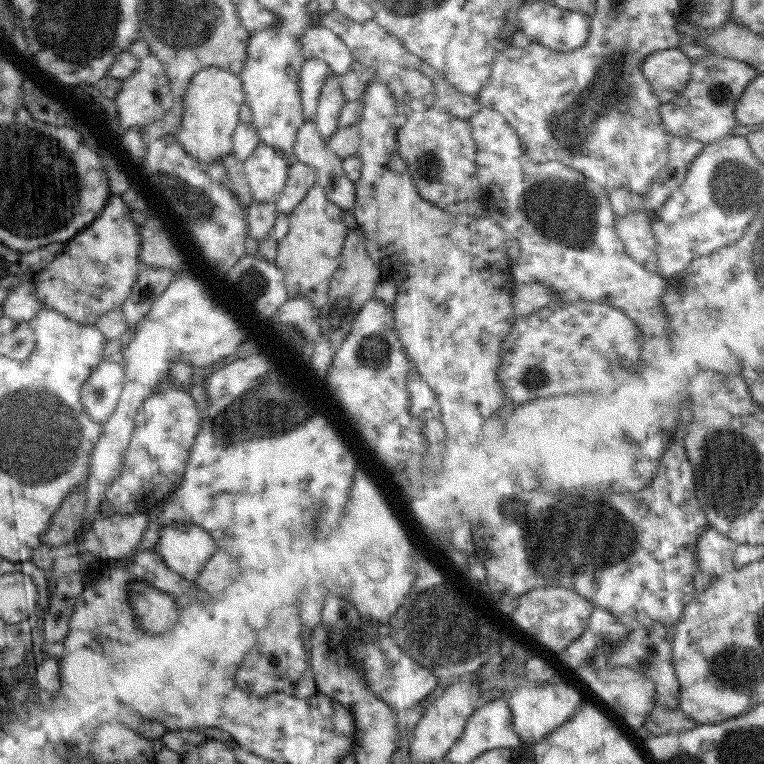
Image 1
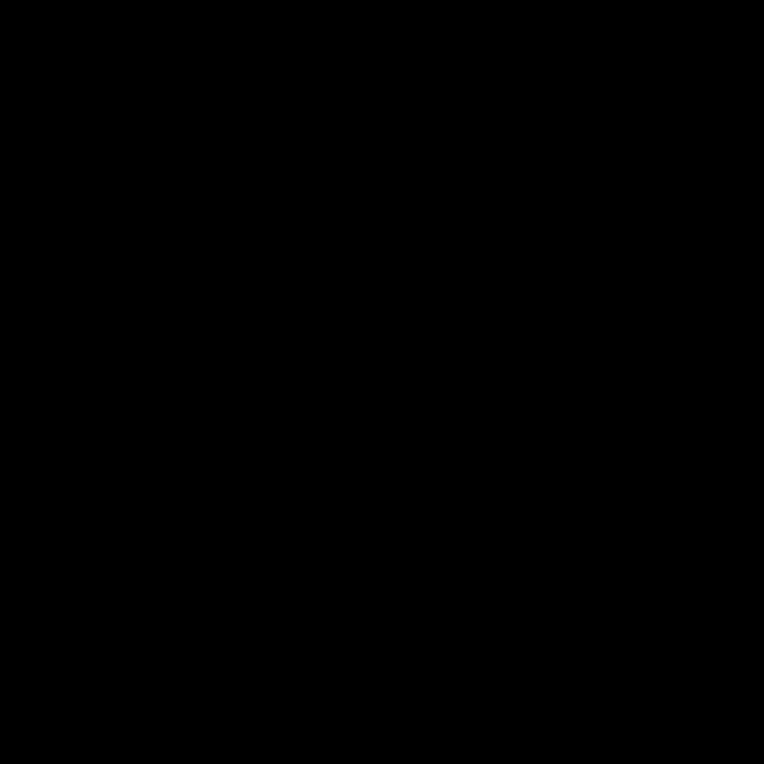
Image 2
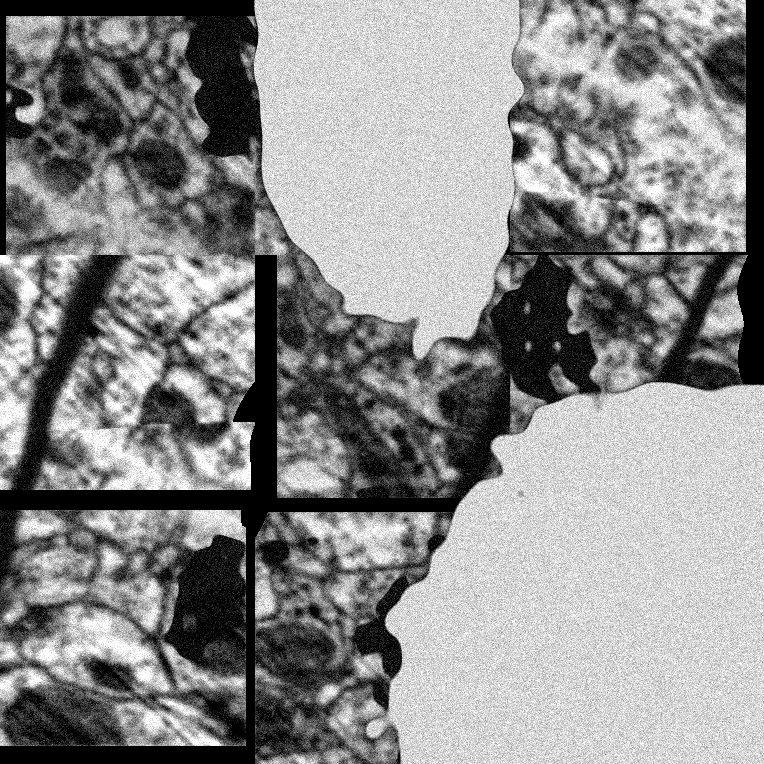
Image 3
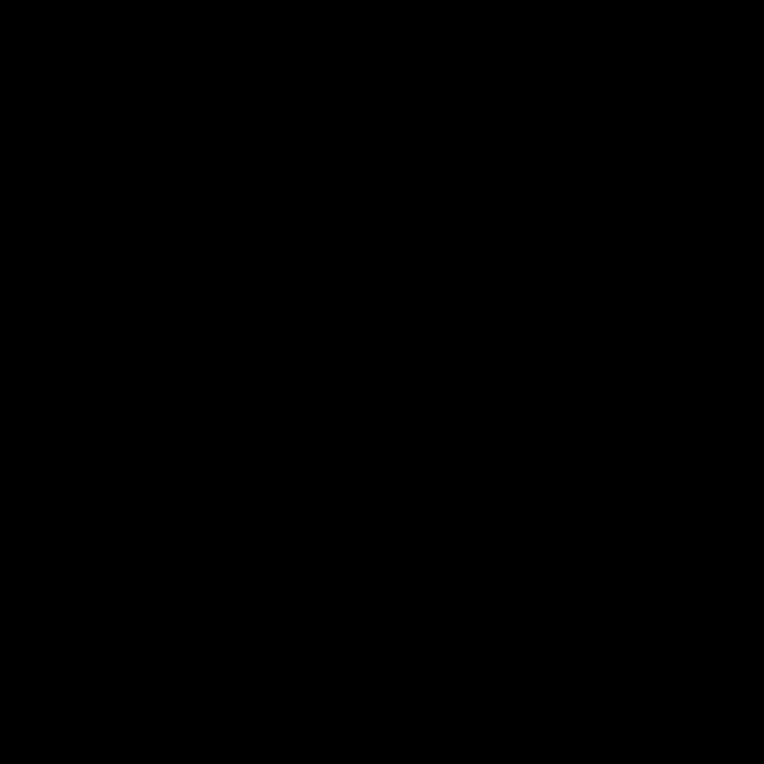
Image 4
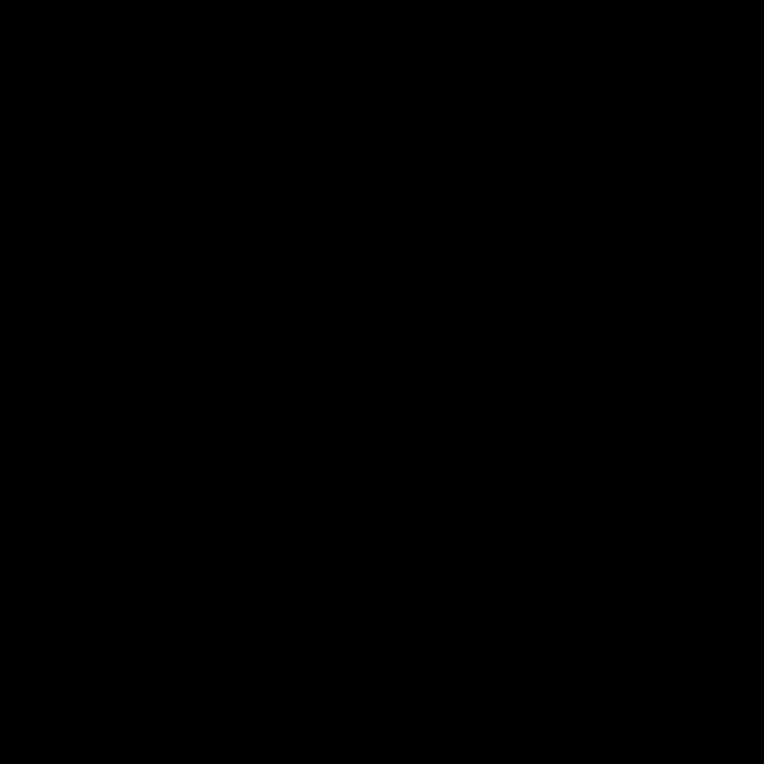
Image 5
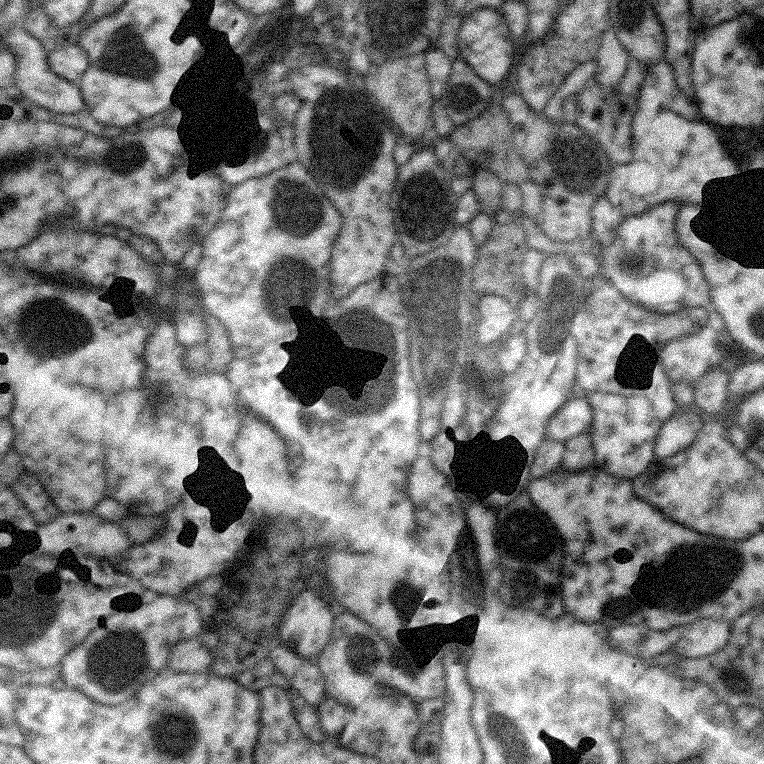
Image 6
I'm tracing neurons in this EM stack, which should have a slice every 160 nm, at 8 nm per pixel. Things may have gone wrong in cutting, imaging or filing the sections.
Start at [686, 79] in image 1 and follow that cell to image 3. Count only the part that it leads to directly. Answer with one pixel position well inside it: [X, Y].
[671, 318]

